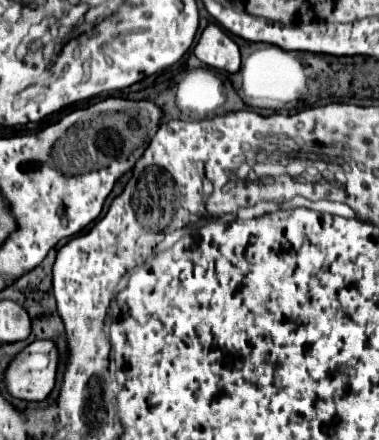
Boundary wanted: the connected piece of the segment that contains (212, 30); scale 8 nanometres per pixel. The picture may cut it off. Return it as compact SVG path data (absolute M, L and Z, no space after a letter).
M208 24L194 48L194 54L200 62L210 68L238 72L240 70L240 50L238 44L218 26Z

